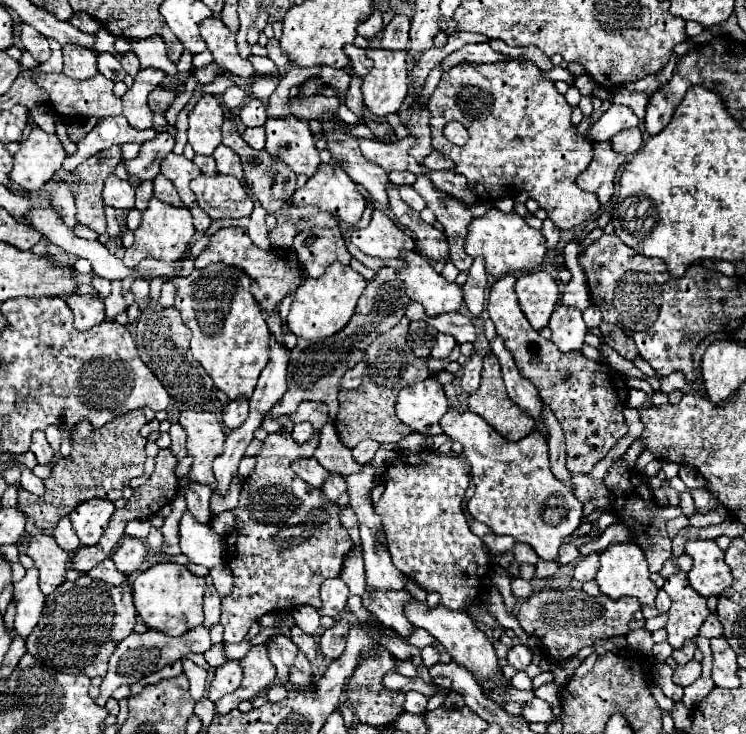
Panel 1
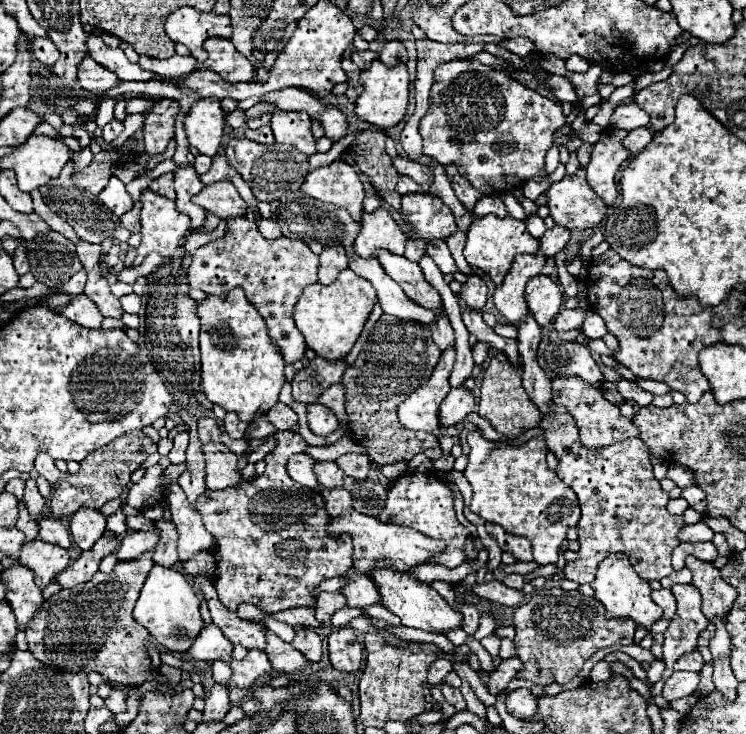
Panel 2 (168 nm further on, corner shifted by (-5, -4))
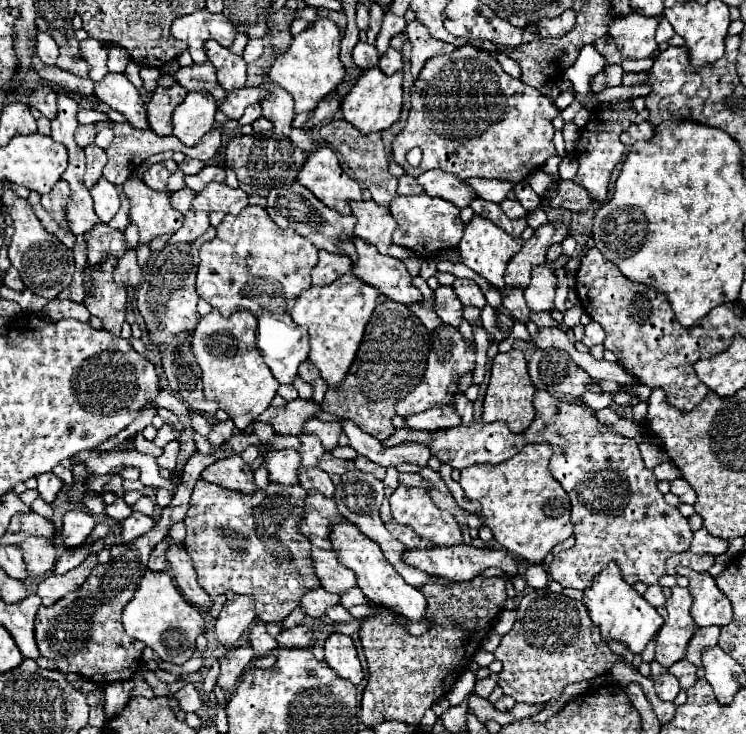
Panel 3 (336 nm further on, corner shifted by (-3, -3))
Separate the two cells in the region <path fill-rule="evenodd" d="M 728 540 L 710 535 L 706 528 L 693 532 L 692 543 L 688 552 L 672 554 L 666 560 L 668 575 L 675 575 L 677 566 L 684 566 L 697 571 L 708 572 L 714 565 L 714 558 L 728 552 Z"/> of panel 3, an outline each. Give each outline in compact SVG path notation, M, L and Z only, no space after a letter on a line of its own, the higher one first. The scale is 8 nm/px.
M706 528L693 532L690 552L695 555L712 555L718 557L728 552L728 540L723 540L710 535Z
M688 552L672 554L666 560L666 571L668 575L675 575L677 566L684 566L692 569L692 571L697 571L697 573L708 572L709 569L714 565L714 556L712 555L695 555Z

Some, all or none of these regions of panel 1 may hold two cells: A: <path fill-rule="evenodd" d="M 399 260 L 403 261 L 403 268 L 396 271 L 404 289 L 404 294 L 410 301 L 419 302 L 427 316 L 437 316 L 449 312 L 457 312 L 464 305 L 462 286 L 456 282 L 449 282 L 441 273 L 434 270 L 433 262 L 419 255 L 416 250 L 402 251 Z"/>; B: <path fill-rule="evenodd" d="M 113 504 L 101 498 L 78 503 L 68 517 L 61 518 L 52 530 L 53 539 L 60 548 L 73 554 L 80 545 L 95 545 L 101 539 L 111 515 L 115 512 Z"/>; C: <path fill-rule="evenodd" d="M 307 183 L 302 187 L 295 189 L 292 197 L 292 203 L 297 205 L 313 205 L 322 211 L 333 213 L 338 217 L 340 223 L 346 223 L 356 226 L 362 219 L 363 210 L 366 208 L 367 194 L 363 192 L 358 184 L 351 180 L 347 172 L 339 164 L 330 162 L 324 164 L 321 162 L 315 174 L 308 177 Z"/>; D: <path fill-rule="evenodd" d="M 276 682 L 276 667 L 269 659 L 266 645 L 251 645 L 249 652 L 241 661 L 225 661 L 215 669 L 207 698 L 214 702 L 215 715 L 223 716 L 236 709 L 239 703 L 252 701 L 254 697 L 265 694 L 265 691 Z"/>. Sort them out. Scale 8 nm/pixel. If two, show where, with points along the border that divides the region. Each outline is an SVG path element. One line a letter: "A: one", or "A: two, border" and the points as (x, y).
A: one
B: two, border (68, 516), (71, 528), (81, 544)
C: one
D: two, border (239, 661), (238, 664), (242, 670), (239, 685), (233, 691), (219, 697), (214, 703)

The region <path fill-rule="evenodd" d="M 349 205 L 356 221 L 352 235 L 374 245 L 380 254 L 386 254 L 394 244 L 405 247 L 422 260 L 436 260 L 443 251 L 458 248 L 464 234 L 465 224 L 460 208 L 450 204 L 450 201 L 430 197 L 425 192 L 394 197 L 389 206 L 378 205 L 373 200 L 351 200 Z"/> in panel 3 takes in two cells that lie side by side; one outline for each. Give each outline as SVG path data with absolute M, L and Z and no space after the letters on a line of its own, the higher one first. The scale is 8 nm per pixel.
M424 192L421 195L394 197L390 201L389 210L397 224L392 234L394 245L405 247L422 260L436 260L443 251L458 248L465 224L460 208L450 204L450 201L430 197Z
M351 200L349 205L356 221L352 235L374 245L380 254L386 254L397 227L389 206L378 205L373 200Z

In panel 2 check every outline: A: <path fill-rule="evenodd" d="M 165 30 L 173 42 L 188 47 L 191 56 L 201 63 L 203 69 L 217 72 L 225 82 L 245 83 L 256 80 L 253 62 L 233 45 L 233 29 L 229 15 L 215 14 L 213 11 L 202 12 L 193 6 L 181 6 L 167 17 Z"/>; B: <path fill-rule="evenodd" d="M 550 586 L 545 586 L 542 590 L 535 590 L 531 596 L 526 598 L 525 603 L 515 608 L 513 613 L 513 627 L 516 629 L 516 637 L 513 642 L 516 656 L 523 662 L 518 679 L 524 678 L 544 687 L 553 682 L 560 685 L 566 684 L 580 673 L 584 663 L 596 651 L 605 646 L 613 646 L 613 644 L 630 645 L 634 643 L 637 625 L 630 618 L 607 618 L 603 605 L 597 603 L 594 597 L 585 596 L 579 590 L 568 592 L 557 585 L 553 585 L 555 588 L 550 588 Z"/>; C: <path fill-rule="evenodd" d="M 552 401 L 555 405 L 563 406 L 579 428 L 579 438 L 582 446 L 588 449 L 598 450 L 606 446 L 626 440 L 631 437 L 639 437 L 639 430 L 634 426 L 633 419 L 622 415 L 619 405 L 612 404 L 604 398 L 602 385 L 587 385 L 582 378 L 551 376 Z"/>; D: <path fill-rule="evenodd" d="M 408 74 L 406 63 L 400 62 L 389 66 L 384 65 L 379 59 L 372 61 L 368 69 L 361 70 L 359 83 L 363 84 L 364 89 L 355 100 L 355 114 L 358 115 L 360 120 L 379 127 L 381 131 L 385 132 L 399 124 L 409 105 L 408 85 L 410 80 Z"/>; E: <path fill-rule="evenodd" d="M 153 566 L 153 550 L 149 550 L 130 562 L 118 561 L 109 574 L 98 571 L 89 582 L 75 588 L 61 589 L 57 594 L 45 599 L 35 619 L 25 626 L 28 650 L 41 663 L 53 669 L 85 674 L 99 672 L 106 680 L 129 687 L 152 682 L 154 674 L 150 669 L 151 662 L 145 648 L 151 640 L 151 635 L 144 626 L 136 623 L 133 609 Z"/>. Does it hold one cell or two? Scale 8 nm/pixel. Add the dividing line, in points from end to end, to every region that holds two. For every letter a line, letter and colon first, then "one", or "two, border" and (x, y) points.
A: two, border (230, 39), (228, 37), (210, 36), (202, 44), (206, 56), (201, 63)
B: one
C: one
D: one
E: one

